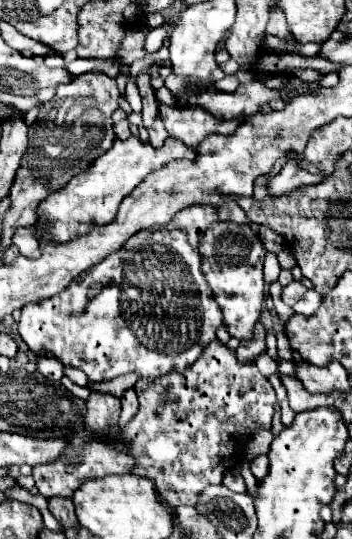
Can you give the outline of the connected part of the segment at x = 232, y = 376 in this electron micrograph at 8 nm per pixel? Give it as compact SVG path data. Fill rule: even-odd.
M213 340L211 344L207 344L207 348L203 350L203 356L199 356L199 360L195 360L195 364L191 368L185 368L183 372L169 372L167 376L161 376L159 380L143 380L139 378L139 382L135 384L135 390L139 394L139 412L137 416L123 428L123 436L127 440L127 446L129 446L129 454L135 456L137 460L137 466L135 466L135 474L137 476L147 476L151 478L157 486L159 486L159 492L171 502L173 508L177 506L195 506L195 500L199 500L201 492L205 490L205 486L209 484L221 484L223 480L223 474L233 468L237 464L237 444L241 440L241 434L243 430L247 430L247 440L263 430L263 428L271 428L271 418L273 418L273 404L275 404L275 390L273 386L269 384L269 380L257 370L255 364L239 364L237 356L233 350L229 350L225 344L221 344L219 340Z

